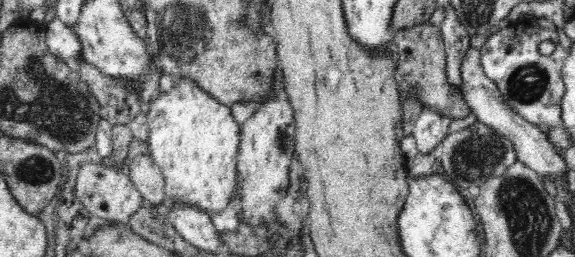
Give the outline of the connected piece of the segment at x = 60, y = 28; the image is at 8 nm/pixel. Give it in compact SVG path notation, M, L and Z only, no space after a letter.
M55 17L46 27L46 46L50 54L55 54L57 59L66 61L74 58L77 62L82 63L81 40L76 36L75 29L66 25L59 17Z

